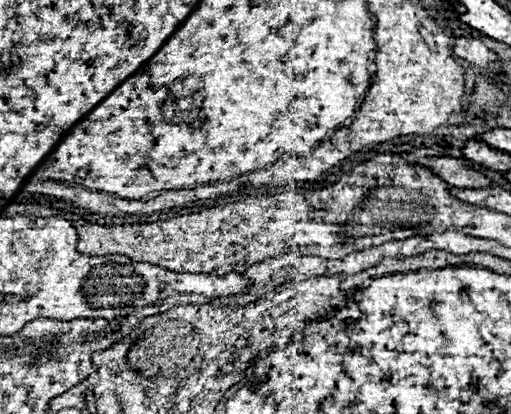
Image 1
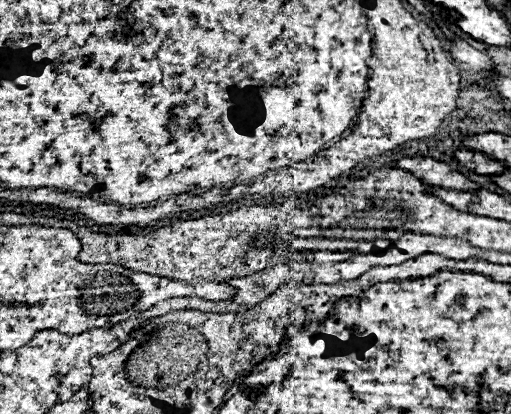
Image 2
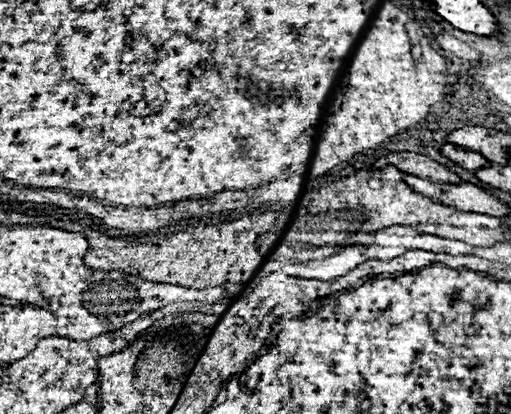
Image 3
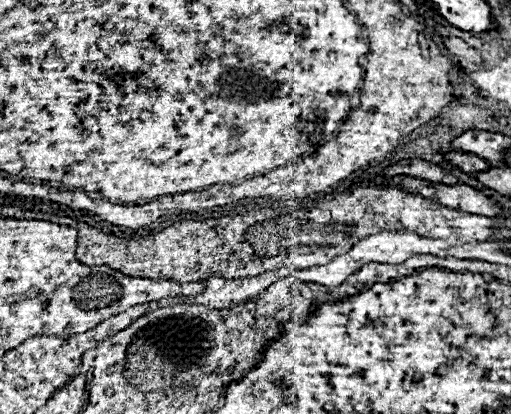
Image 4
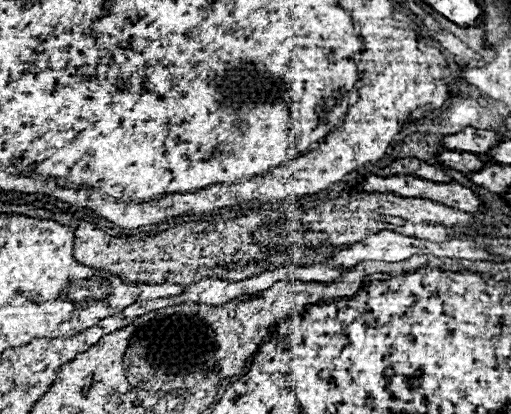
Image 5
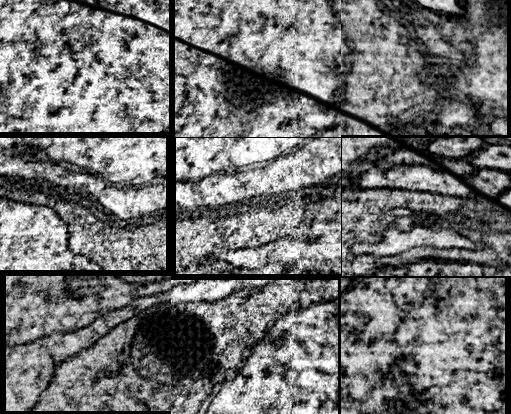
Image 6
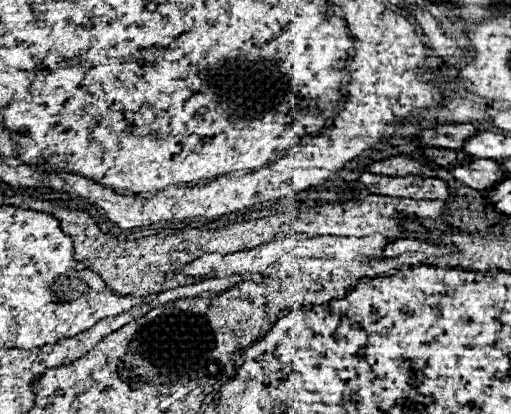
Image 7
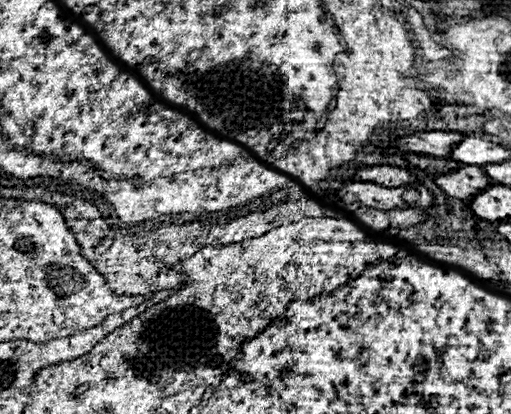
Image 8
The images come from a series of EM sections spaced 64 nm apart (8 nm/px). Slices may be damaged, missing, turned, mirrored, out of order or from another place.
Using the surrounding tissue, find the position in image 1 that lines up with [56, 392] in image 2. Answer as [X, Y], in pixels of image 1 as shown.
[54, 381]

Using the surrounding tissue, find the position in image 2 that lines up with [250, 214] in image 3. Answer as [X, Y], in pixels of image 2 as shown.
[239, 208]

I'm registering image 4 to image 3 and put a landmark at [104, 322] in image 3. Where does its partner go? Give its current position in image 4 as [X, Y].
[95, 317]

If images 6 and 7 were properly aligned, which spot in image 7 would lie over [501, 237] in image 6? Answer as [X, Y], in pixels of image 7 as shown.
[497, 246]

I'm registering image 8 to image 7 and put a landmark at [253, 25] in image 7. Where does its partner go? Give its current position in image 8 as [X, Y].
[247, 33]

